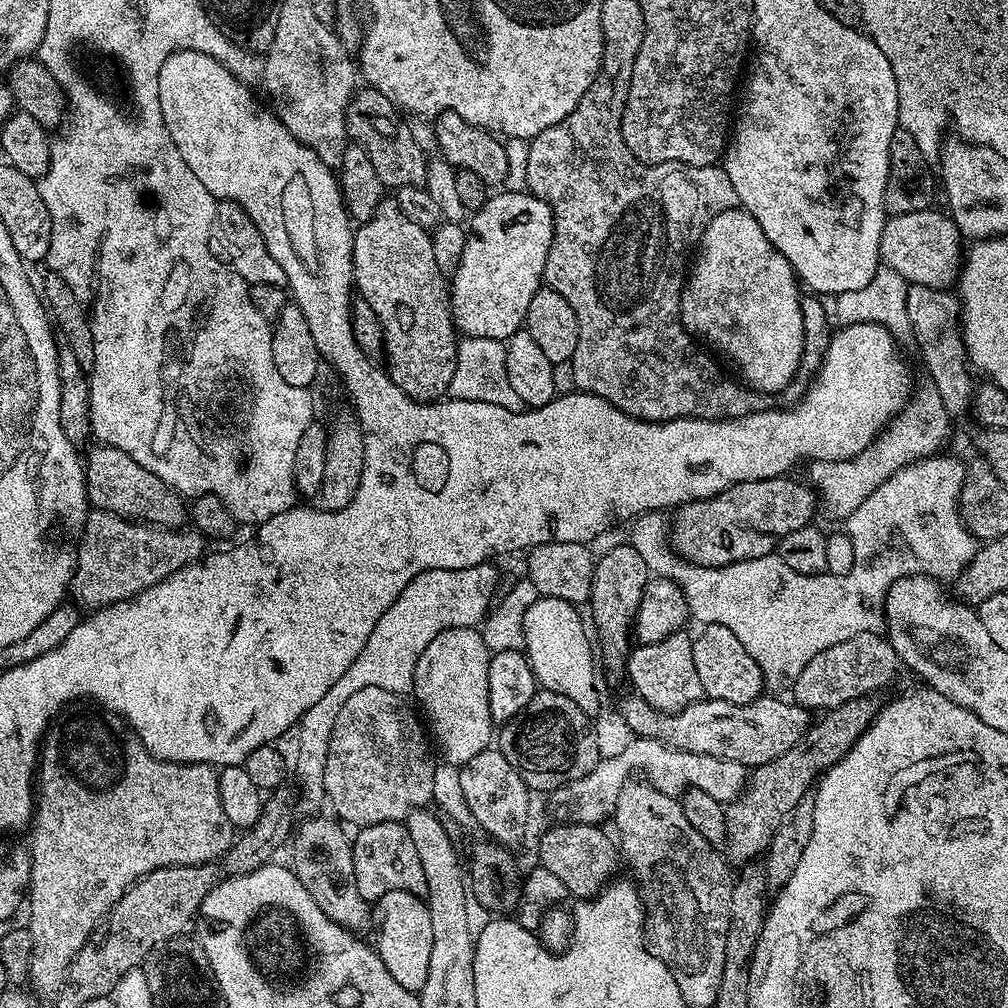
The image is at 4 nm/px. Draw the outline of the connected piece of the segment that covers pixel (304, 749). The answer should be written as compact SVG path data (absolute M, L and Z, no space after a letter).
M485 562L462 570L430 570L418 574L418 578L414 578L410 586L398 594L390 610L382 614L363 646L362 653L351 663L350 669L334 682L317 703L304 712L296 726L300 730L300 747L298 764L294 769L294 776L297 776L300 784L294 806L297 813L302 814L301 817L310 818L317 815L323 809L322 806L325 807L325 770L331 731L334 730L334 720L338 718L343 703L355 691L365 689L366 686L378 686L379 689L403 696L411 693L415 666L427 644L447 628L475 628L487 614L492 604L492 595L496 592L496 572L492 566Z

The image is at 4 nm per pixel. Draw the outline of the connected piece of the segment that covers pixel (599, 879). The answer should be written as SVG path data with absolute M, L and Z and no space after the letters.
M567 822L548 829L538 842L539 865L548 870L549 874L556 876L566 888L566 892L576 895L577 899L591 899L601 891L601 889L611 881L616 874L617 862L620 862L620 852L617 841L602 830L601 825L581 824L579 822Z

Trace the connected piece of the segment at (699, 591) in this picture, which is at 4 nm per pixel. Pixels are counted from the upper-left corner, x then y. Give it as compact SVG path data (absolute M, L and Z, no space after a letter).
M663 511L644 512L631 521L630 543L634 550L642 554L642 562L646 562L653 577L664 576L668 580L675 580L676 585L684 592L693 621L700 620L701 625L726 626L736 635L738 642L746 646L746 654L750 654L750 658L758 662L765 685L769 689L791 689L798 674L802 674L802 666L806 666L806 662L810 662L814 654L822 654L822 650L838 642L846 642L846 638L854 638L854 634L861 632L863 624L860 623L870 608L862 600L860 592L852 592L852 588L848 588L848 580L815 580L810 574L798 574L796 570L786 566L780 555L750 558L717 568L703 568L701 564L680 562L676 568L678 557L676 549L669 543L670 524L669 521L664 521L664 516Z

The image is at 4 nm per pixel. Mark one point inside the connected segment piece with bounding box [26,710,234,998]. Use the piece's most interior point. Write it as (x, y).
(107, 813)

